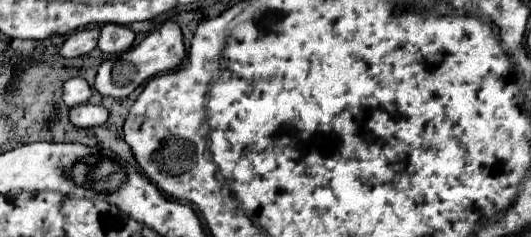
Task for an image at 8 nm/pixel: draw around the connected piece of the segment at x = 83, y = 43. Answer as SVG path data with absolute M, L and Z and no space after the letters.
M93 28L93 30L77 30L61 46L61 56L63 58L75 58L75 56L89 54L97 46L97 38L99 38L97 28Z

